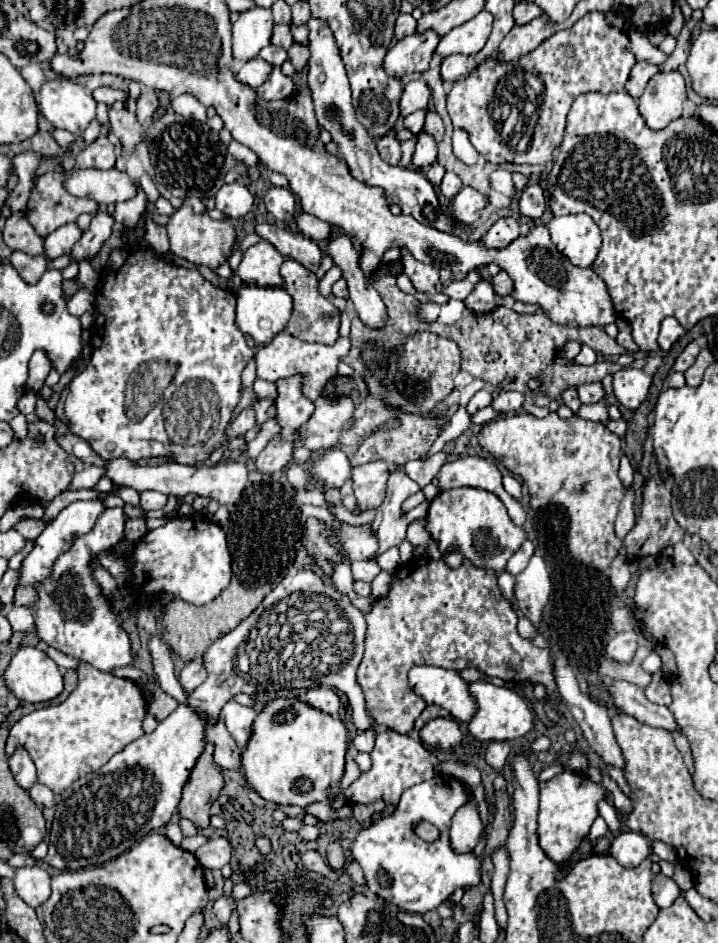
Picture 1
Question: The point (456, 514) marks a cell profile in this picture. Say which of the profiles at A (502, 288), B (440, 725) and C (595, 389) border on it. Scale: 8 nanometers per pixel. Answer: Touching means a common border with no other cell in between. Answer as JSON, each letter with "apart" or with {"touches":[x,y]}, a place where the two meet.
{"A":"apart","B":"apart","C":"apart"}

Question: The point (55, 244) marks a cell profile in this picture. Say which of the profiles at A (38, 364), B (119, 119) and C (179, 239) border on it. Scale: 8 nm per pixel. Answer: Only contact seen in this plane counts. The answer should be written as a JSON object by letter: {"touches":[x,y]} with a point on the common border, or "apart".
{"A":"apart","B":"apart","C":"apart"}

